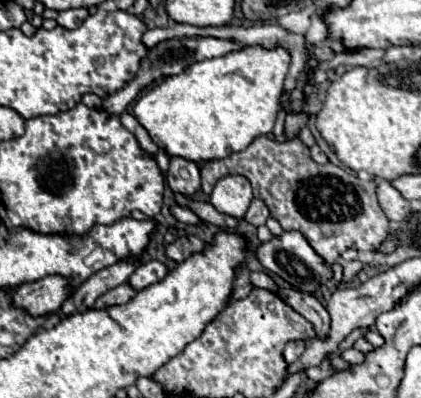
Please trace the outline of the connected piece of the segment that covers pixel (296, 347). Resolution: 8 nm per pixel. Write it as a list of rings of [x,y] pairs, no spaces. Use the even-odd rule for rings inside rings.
[[[290,341],[290,343],[286,343],[286,347],[284,347],[284,361],[286,361],[286,363],[292,363],[292,361],[296,361],[302,353],[304,353],[304,341]]]

